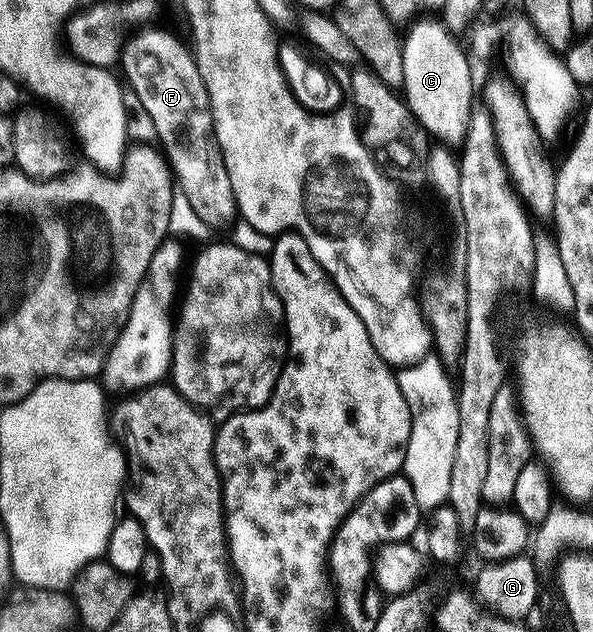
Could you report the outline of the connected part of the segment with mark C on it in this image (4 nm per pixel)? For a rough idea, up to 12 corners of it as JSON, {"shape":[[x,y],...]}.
{"shape":[[440,21],[403,38],[403,97],[414,118],[460,147],[473,74]]}

